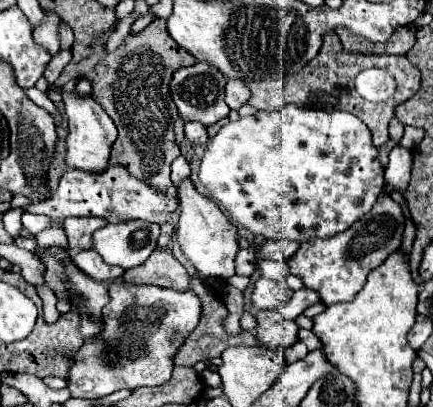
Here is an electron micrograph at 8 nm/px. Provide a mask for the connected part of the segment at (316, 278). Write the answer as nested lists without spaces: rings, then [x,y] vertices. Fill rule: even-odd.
[[[379,195],[377,203],[373,205],[371,213],[365,215],[363,219],[359,219],[355,225],[351,225],[347,231],[329,237],[329,239],[311,239],[311,243],[303,243],[299,247],[299,251],[293,255],[293,259],[289,261],[289,271],[297,277],[303,279],[303,283],[315,291],[319,291],[321,301],[325,305],[331,303],[339,303],[339,301],[351,301],[359,289],[363,289],[365,285],[365,277],[371,269],[379,267],[393,251],[397,251],[401,247],[401,235],[403,235],[403,227],[405,227],[405,215],[403,209],[397,201],[393,201],[389,195]]]

